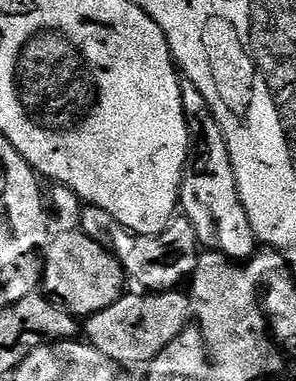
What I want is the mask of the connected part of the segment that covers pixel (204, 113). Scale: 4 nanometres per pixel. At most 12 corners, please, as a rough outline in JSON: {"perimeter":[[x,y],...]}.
{"perimeter":[[196,83],[180,103],[190,153],[181,216],[203,250],[249,261],[260,242],[226,136]]}

